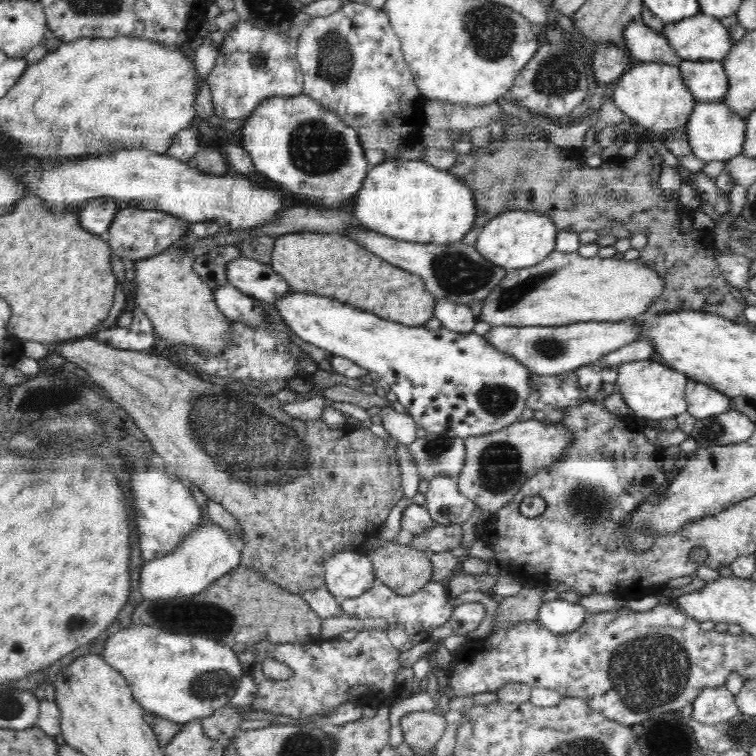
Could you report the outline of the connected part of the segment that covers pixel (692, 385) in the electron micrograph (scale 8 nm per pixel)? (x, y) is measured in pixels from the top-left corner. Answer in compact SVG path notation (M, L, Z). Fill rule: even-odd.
M689 379L686 384L685 399L687 411L696 420L710 418L710 416L722 414L722 412L732 408L730 406L731 397L727 394L692 379Z

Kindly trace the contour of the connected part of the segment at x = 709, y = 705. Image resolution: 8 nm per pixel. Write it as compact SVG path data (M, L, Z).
M717 686L716 688L703 688L698 696L693 700L693 711L691 718L702 724L716 724L718 722L730 720L740 712L738 705L734 702L735 696L728 691L726 686Z

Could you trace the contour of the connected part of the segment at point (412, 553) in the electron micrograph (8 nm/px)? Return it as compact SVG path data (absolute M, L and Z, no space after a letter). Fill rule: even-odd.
M388 543L370 554L375 578L402 596L422 590L432 578L427 554L402 544Z

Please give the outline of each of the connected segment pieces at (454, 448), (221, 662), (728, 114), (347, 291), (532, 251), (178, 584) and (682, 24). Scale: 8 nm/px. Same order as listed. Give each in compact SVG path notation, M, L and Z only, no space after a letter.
M427 432L427 435L417 438L414 442L407 445L409 448L415 467L418 469L420 480L432 481L437 476L446 475L450 478L457 478L462 472L462 467L465 463L466 449L465 438L452 438L448 432L444 434L432 434Z
M130 626L126 630L119 630L118 634L108 638L102 656L128 680L134 700L140 702L139 705L146 713L182 724L208 718L219 708L225 707L234 696L244 674L238 656L229 646L204 636L172 634L150 626Z
M722 100L714 102L700 102L693 108L693 113L689 118L689 125L685 128L688 143L692 147L693 155L704 162L727 161L741 154L746 142L746 117L734 114L729 110L729 106Z
M306 231L277 237L270 263L273 270L289 282L292 292L322 295L406 326L423 325L434 317L433 310L437 298L426 289L422 278L384 262L383 258L372 252L340 233L318 234Z
M524 210L506 211L497 214L479 230L475 241L477 251L489 262L508 269L528 268L542 262L555 251L555 242L559 229L552 217Z
M205 522L186 537L172 553L160 558L145 561L140 572L139 589L148 600L168 600L180 596L194 596L208 588L216 579L228 574L241 564L242 550L245 546L243 536L229 534L229 531L218 524Z
M700 12L676 23L666 23L662 32L682 61L721 62L734 46L720 19Z

